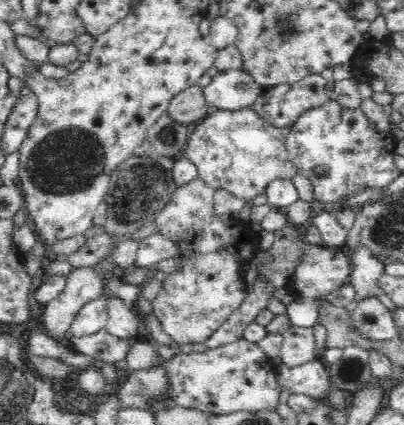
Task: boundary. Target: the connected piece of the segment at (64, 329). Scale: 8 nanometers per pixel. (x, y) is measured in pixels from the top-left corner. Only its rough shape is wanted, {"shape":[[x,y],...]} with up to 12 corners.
{"shape":[[73,270],[40,328],[65,343],[80,307],[107,293],[100,270]]}

